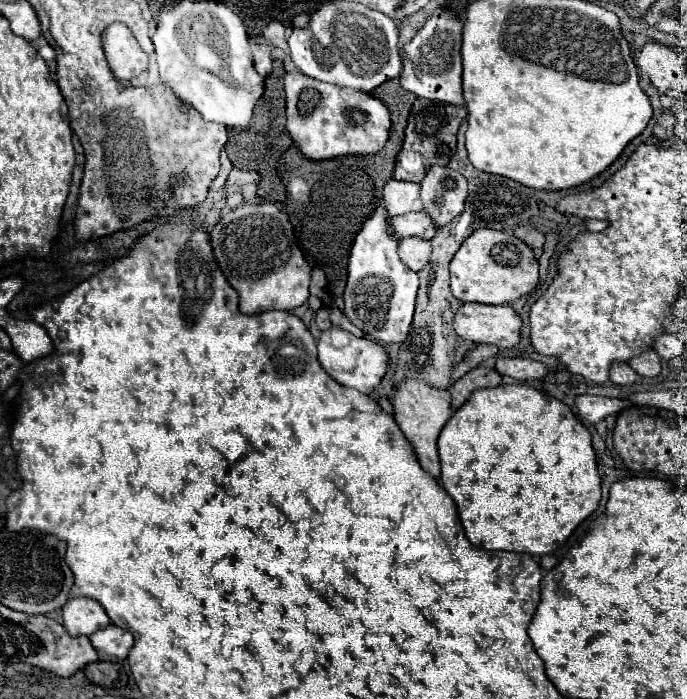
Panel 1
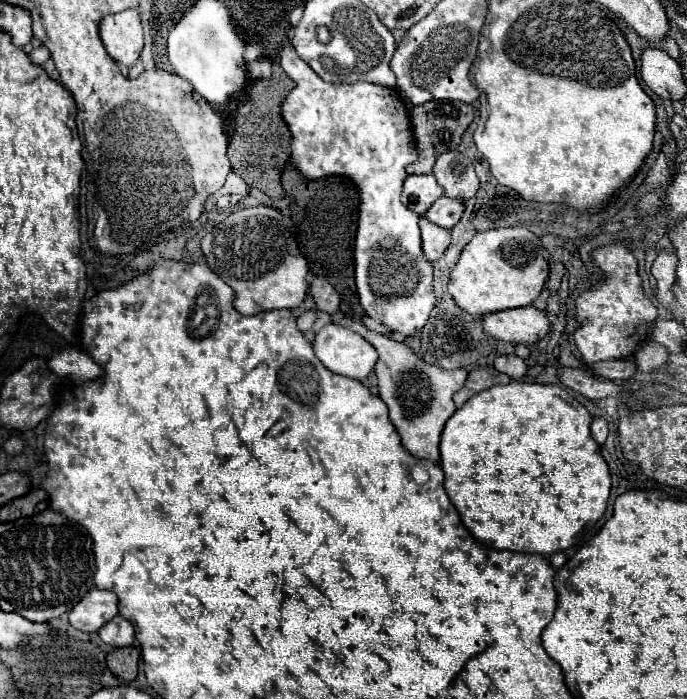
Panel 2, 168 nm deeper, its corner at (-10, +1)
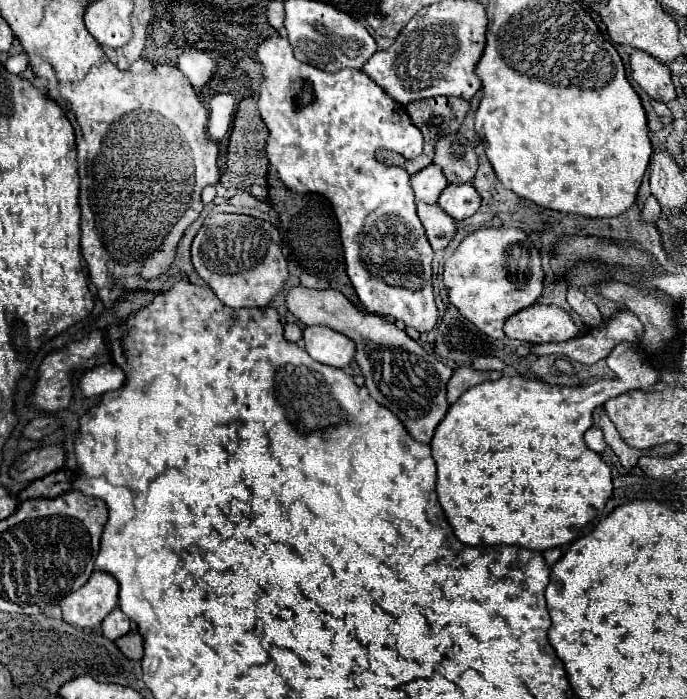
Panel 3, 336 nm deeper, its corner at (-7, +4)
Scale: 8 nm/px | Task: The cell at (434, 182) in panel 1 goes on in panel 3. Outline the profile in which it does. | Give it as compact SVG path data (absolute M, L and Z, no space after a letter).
M460 132L442 136L438 140L434 164L440 166L450 184L472 182L478 168L474 146Z

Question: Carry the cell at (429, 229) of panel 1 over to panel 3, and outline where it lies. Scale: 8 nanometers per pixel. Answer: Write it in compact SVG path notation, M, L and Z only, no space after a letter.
M448 184L438 198L438 206L444 208L454 220L470 218L480 208L480 196L474 186L468 184Z

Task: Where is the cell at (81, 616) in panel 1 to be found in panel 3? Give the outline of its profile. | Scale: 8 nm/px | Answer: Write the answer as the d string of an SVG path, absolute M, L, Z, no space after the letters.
M94 572L84 588L62 602L62 618L80 628L94 628L118 606L118 582L104 572Z

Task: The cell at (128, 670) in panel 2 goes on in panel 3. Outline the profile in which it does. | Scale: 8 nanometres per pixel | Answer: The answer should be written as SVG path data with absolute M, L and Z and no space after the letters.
M130 630L126 636L116 640L120 652L130 660L142 660L142 636L138 630Z

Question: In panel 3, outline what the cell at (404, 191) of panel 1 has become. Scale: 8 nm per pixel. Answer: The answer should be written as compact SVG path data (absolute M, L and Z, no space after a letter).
M430 164L430 166L422 168L420 172L412 174L410 184L412 184L416 200L426 202L426 204L436 204L440 192L448 186L444 174L434 164Z

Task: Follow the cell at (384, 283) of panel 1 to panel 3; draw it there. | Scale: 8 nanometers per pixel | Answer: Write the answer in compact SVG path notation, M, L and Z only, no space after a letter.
M268 38L258 48L264 66L264 82L260 88L258 110L270 128L266 154L276 168L280 180L298 194L318 192L326 196L340 224L340 240L344 246L344 262L350 282L364 308L378 316L394 316L418 332L428 332L438 320L432 292L432 248L424 236L424 228L416 216L410 174L404 168L386 166L376 160L378 148L388 148L404 158L422 154L422 132L412 124L404 106L394 102L376 82L360 70L340 70L336 74L322 72L294 58L288 38Z

